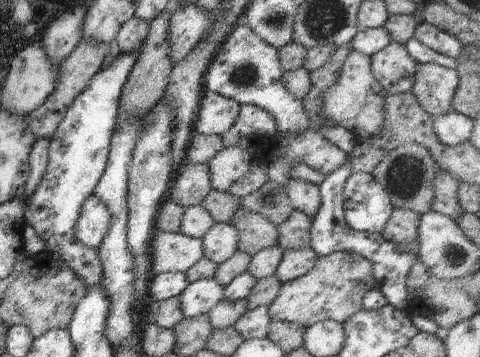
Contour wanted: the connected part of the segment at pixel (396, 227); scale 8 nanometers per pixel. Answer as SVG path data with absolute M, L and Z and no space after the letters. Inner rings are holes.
M394 208L383 229L385 240L397 244L412 244L418 238L418 224L420 213L409 209Z

